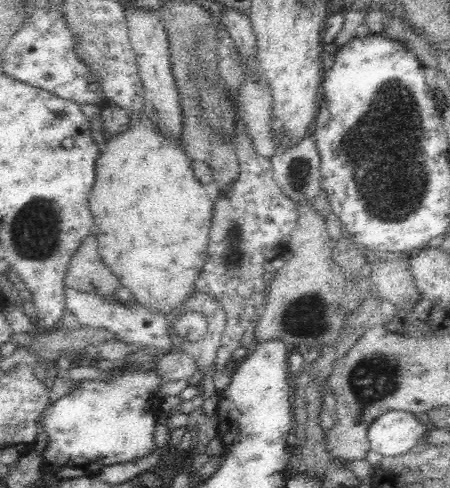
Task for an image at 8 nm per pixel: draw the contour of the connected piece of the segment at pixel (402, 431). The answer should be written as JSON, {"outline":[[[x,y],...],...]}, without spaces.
{"outline":[[[390,411],[378,416],[368,428],[372,453],[389,457],[410,452],[422,442],[426,419],[404,411]]]}

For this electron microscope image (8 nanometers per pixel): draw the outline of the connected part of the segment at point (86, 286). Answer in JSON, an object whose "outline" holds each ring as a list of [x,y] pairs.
{"outline":[[[88,236],[74,254],[64,280],[66,288],[79,292],[114,294],[120,286],[118,278],[102,262],[96,246],[96,236]]]}

